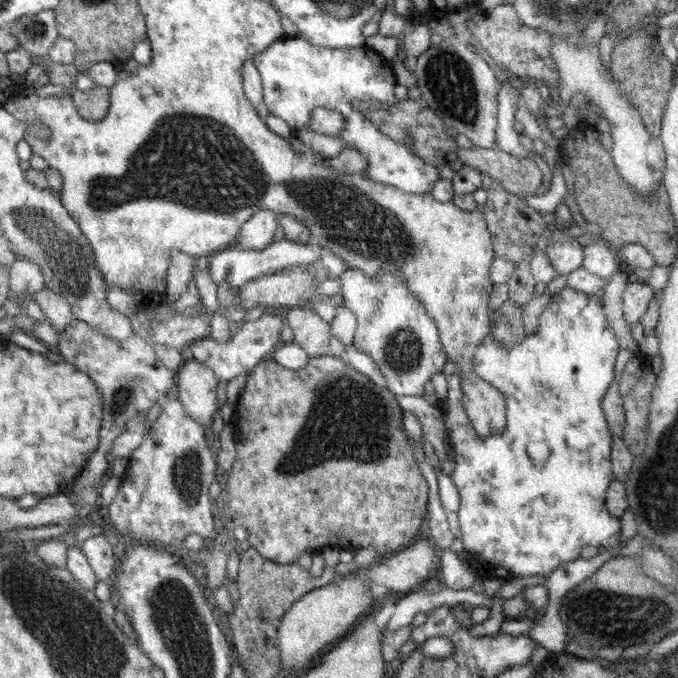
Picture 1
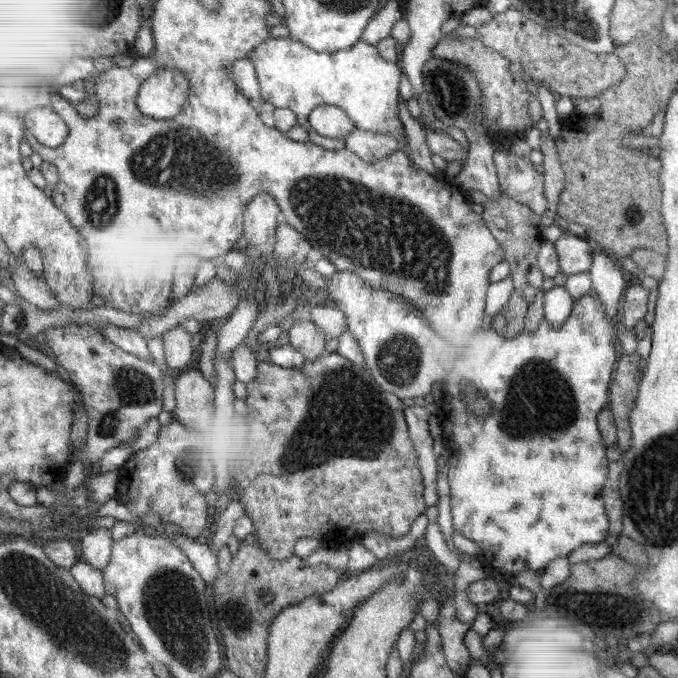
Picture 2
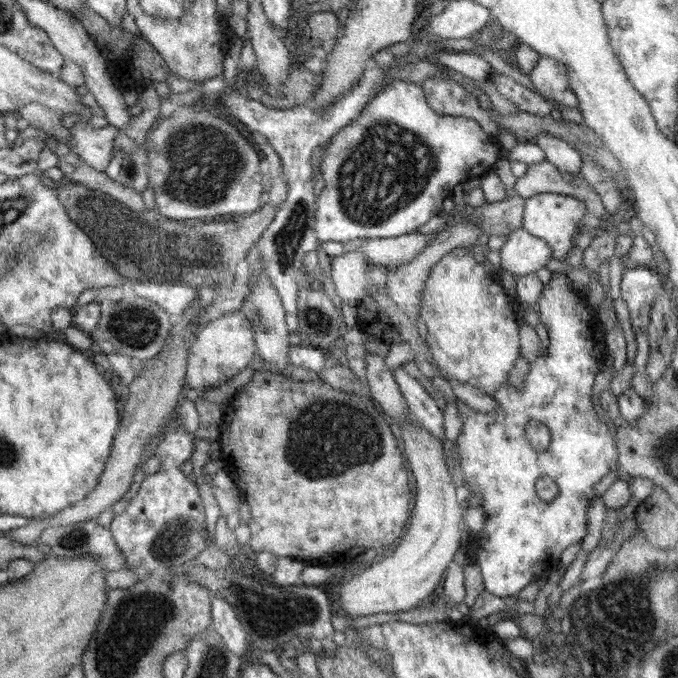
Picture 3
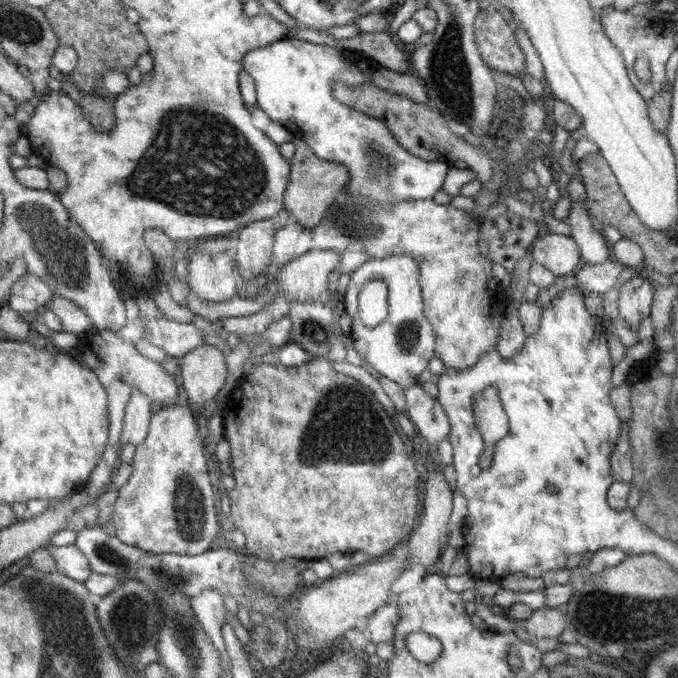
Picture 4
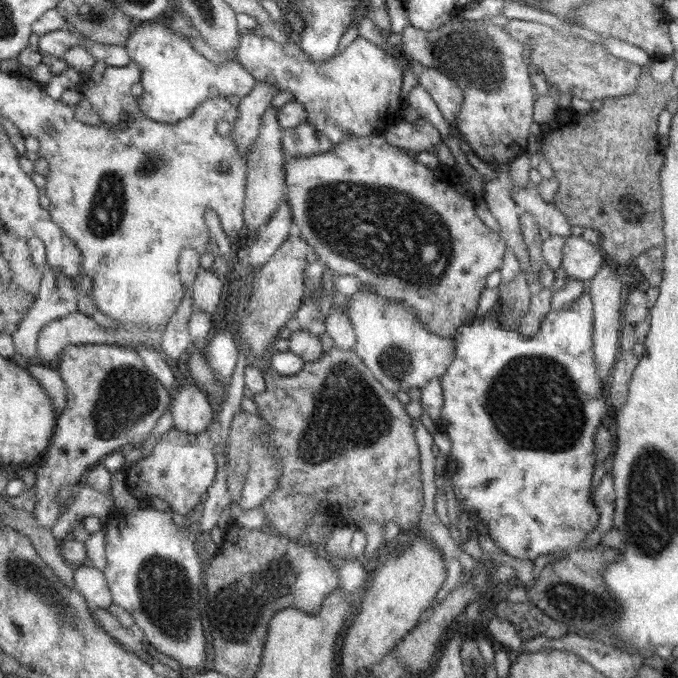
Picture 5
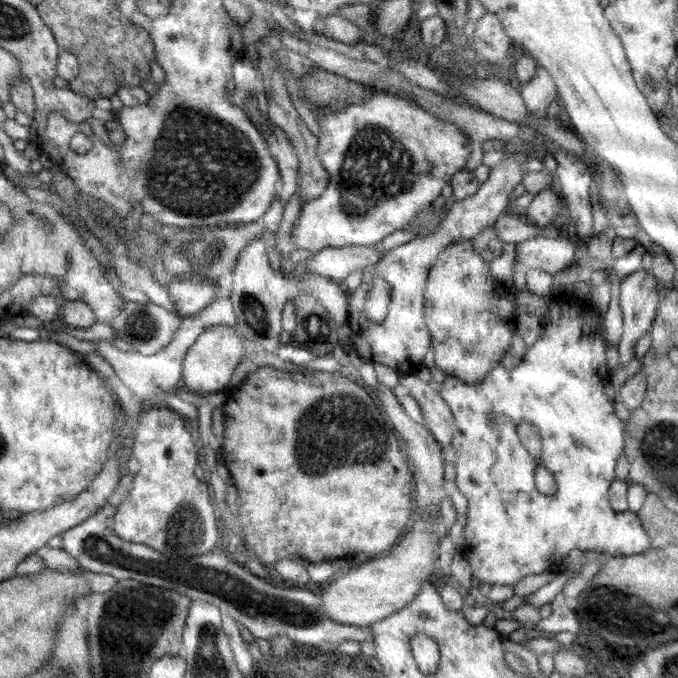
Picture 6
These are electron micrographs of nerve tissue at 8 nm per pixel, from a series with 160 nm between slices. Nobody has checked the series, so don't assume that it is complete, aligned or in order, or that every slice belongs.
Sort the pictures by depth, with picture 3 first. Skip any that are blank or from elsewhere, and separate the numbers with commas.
3, 6, 4, 1, 2, 5

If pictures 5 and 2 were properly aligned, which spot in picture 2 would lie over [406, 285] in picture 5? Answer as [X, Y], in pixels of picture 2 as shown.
[406, 285]

